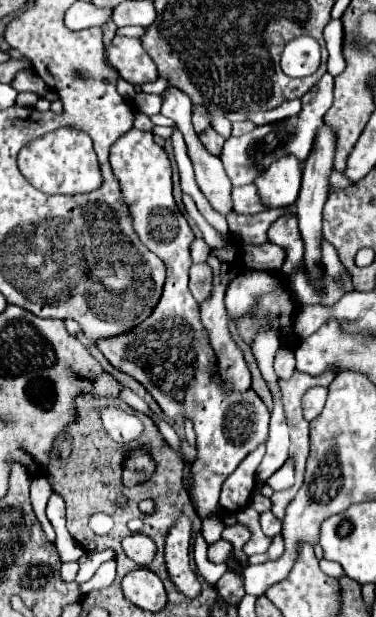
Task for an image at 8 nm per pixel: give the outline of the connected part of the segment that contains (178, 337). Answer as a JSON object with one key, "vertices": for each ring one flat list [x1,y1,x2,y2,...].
{"vertices":[[131,129,127,131,123,137,119,137,111,149,109,149,109,163,113,169,113,175,121,187,121,199,123,203,129,207,131,219,133,219,133,229,137,233,137,237,141,239,141,243,153,251,167,267,167,277,165,277,165,285,163,285,163,293,159,303,155,305,153,313,141,321,139,325,135,325,135,329,131,329,129,333,121,333,117,337,109,337,109,339,101,339,97,343,97,349,105,355,105,359,119,371,131,375,133,379,137,379,151,395,153,399,159,403,159,407,163,409,163,413,167,417,183,417,183,419,191,419,195,425,195,433,197,433,197,457,199,457,199,467,203,469,203,473,193,473,195,485,189,491,189,495,193,497,195,505,197,505,197,513,199,517,205,515,213,515,219,513,219,493,221,493,221,485,225,481,227,475,231,475,237,465,251,453,255,451,261,443,267,441,267,431,269,431,269,409,265,407,265,403,261,401,261,397,253,391,229,391,225,385,217,385,217,355,209,345,209,333,207,329,201,325,199,319,199,305,193,299,189,287,187,287,187,273,191,267,191,257,189,257,189,245,195,239,191,227,187,225,185,217,177,211,177,205,173,201,173,193,171,193,171,161,167,157,167,153,163,151,163,147,159,147,153,141,151,133,139,131,139,129]]}

